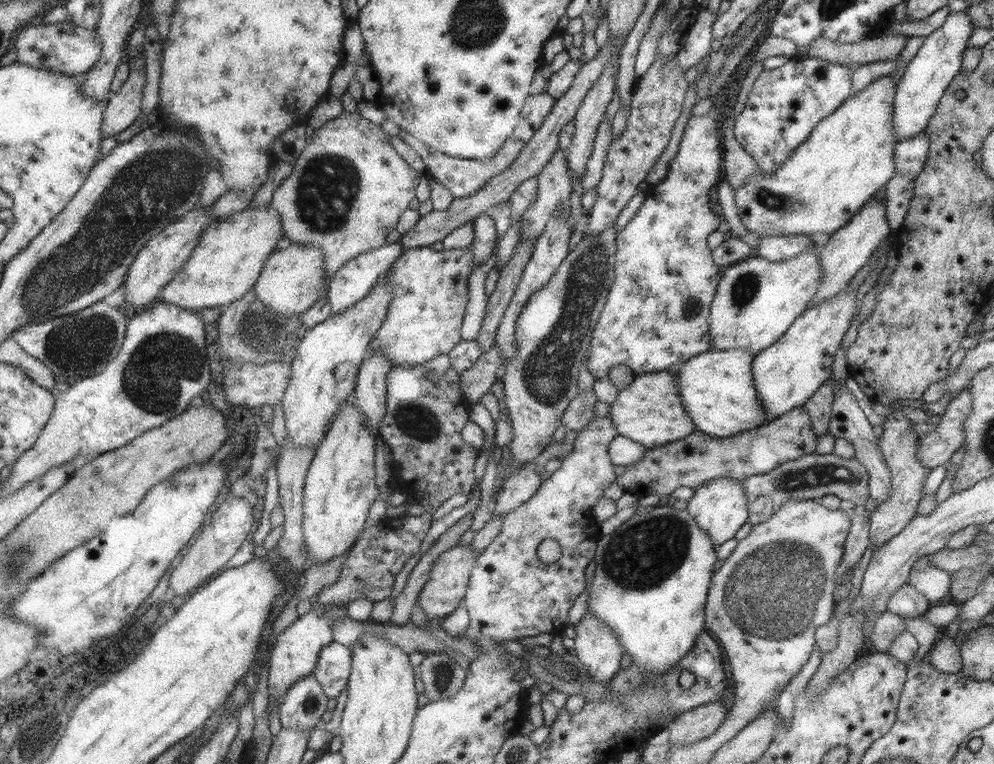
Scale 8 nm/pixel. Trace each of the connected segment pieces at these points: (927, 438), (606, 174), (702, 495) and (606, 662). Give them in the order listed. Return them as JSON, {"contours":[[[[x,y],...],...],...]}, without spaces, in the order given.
{"contours":[[[[969,386],[963,387],[947,403],[935,430],[923,433],[918,440],[918,461],[927,468],[946,465],[953,452],[964,444],[964,418],[972,411]]],[[[674,56],[667,62],[661,62],[657,57],[645,74],[638,78],[631,96],[631,110],[626,117],[625,128],[609,144],[583,238],[597,236],[603,228],[614,226],[621,208],[644,185],[647,172],[653,168],[654,162],[657,162],[664,148],[667,147],[673,124],[681,114],[685,94],[689,93],[690,82],[685,81],[683,74]]],[[[712,478],[693,489],[693,494],[686,501],[686,511],[693,517],[697,526],[710,536],[711,544],[719,546],[735,536],[742,524],[747,522],[748,510],[746,494],[742,484],[732,478]]],[[[585,614],[577,625],[569,630],[574,647],[570,651],[588,670],[593,682],[608,682],[620,670],[619,660],[624,650],[616,634],[601,620]]]]}

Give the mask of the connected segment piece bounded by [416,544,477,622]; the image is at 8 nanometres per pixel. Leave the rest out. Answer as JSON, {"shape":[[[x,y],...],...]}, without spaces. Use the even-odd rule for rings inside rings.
{"shape":[[[465,544],[465,546],[456,545],[437,556],[433,566],[431,566],[429,579],[419,592],[416,604],[417,607],[421,608],[421,612],[425,612],[425,616],[429,620],[439,622],[457,609],[465,595],[467,583],[469,583],[469,574],[471,569],[475,567],[475,563],[477,563],[477,557],[473,556],[473,550],[469,544]]]}

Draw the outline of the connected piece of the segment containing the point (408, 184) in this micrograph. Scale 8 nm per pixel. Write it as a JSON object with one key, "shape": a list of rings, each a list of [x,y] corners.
{"shape":[[[341,112],[337,117],[329,119],[319,128],[314,129],[314,133],[308,138],[308,144],[301,150],[297,160],[292,165],[292,171],[281,181],[272,194],[270,205],[277,210],[281,221],[281,230],[283,230],[284,240],[300,245],[309,245],[317,247],[324,256],[324,286],[320,290],[319,299],[326,299],[326,288],[330,278],[339,270],[339,267],[353,258],[356,254],[364,253],[385,245],[385,238],[388,233],[392,232],[397,225],[397,221],[401,213],[407,208],[407,204],[415,198],[415,187],[422,175],[413,170],[401,156],[393,150],[393,146],[389,144],[389,135],[387,135],[380,125],[373,124],[370,120],[363,118],[359,112]]]}

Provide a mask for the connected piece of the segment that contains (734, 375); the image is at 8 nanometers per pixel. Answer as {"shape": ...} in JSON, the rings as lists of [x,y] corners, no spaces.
{"shape":[[[710,348],[686,360],[682,366],[675,368],[673,373],[676,374],[678,380],[681,404],[697,430],[709,436],[725,438],[764,424],[764,414],[766,412],[762,409],[762,402],[751,372],[753,358],[754,356],[749,350],[717,350]]]}

